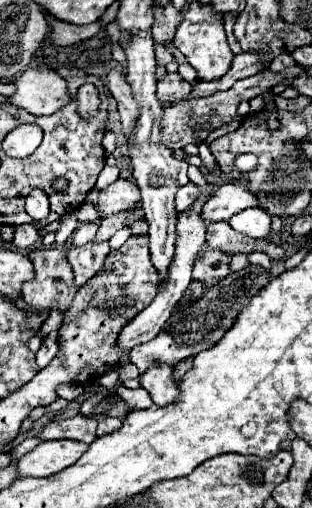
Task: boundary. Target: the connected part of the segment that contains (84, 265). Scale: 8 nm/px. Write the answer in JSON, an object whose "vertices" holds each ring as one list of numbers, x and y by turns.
{"vertices":[[92,242,92,244,84,244,80,248,70,248,66,250,66,258,74,270,74,284,86,284,102,266,104,258,110,252,110,244,108,242]]}

